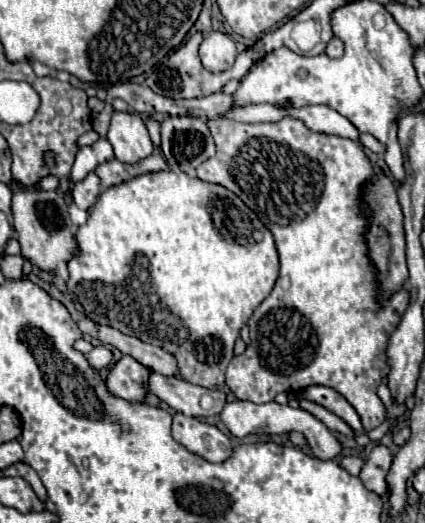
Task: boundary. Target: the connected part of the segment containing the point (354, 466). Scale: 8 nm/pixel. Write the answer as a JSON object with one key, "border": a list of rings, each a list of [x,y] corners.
{"border":[[[344,456],[344,458],[340,460],[340,464],[342,464],[342,468],[344,468],[344,470],[348,470],[348,474],[358,476],[358,474],[360,474],[360,470],[362,470],[364,460],[360,460],[358,456]]]}

